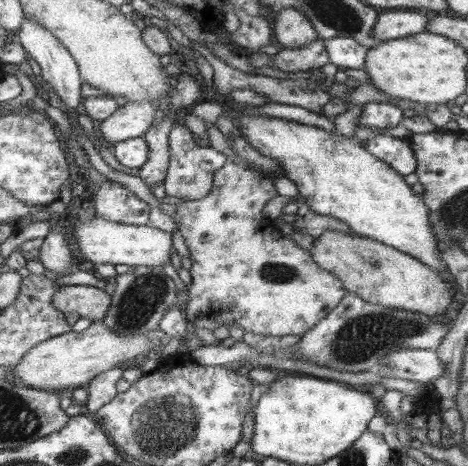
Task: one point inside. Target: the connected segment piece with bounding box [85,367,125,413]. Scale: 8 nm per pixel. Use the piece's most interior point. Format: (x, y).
(102, 389)

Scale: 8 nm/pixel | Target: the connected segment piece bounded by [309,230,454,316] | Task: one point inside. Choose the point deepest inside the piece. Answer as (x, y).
(380, 274)

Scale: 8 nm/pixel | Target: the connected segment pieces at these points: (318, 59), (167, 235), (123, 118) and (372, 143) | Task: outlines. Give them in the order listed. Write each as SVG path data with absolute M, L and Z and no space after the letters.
M318 38L314 43L304 48L279 47L278 54L271 57L271 66L284 72L310 71L330 63L330 57L326 53L326 45L324 45L324 39L322 38Z
M102 215L96 216L88 222L80 222L72 228L72 238L78 244L80 254L87 261L96 264L126 265L129 267L144 266L163 268L171 262L172 250L171 232L150 228L146 225L133 225L114 222Z
M130 102L117 108L115 114L102 121L100 132L105 144L142 137L162 111L149 102Z
M375 134L366 141L366 148L380 160L386 161L402 176L417 170L417 157L408 138Z

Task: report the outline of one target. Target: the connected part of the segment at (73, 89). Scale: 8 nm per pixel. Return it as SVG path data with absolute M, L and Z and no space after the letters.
M24 14L21 33L17 35L17 40L25 46L26 53L30 54L30 57L40 65L41 77L46 86L61 98L65 108L74 111L82 98L80 96L81 72L78 72L79 65L74 62L76 58L70 56L69 50L58 41L56 36L46 30L45 26L40 25L34 17L26 17L26 14Z

